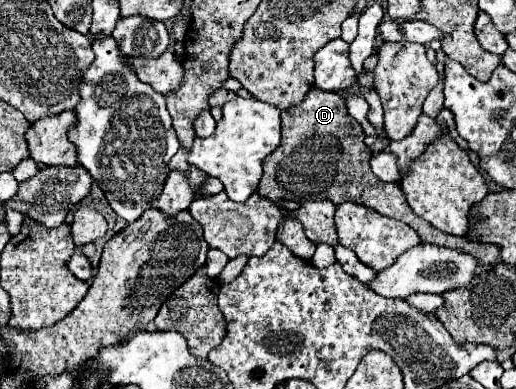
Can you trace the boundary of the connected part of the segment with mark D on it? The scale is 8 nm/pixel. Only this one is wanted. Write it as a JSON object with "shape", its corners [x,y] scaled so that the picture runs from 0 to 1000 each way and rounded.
{"shape":[[[603,226],[603,237],[591,247],[591,257],[579,272],[545,283],[545,314],[548,314],[545,370],[514,411],[510,458],[498,488],[521,514],[591,519],[591,514],[634,509],[634,514],[645,514],[645,524],[665,524],[665,519],[707,524],[746,555],[758,555],[793,576],[820,622],[901,643],[917,653],[932,679],[959,679],[967,671],[969,638],[965,632],[921,622],[909,607],[878,607],[878,602],[847,596],[847,586],[816,566],[793,535],[773,473],[738,468],[731,463],[731,452],[723,452],[715,432],[715,411],[723,391],[703,365],[707,360],[703,329],[696,324],[692,308],[684,308],[684,298],[676,298],[669,252],[661,252],[653,237]]]}

